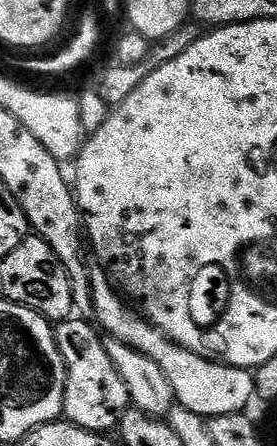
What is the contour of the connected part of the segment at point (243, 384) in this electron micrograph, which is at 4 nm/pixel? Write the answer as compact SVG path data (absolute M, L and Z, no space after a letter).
M102 268L91 270L91 304L96 318L94 321L104 331L107 329L114 341L123 342L137 352L149 356L149 360L153 360L162 368L165 380L169 380L173 388L176 403L189 412L200 414L204 420L226 414L238 414L246 411L251 398L256 397L255 376L252 371L205 360L168 340L152 322L143 317L138 309L128 305L123 295L107 277L107 271Z

